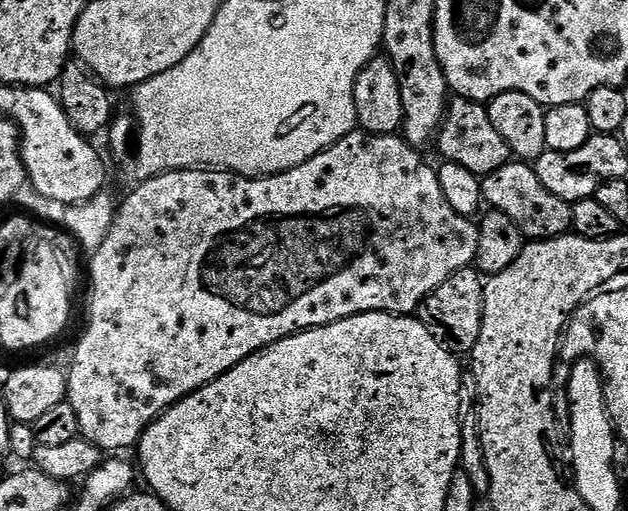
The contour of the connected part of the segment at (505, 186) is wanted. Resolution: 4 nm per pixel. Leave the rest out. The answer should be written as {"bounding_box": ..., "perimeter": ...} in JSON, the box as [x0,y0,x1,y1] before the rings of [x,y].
{"bounding_box":[482,161,571,241],"perimeter":[[[512,161],[501,165],[501,169],[493,169],[493,173],[482,176],[483,202],[492,211],[505,213],[517,229],[521,229],[524,240],[534,241],[536,239],[552,239],[561,237],[571,231],[571,204],[566,203],[561,197],[553,197],[545,185],[541,185],[541,177],[537,177],[534,166],[527,161]]]}

